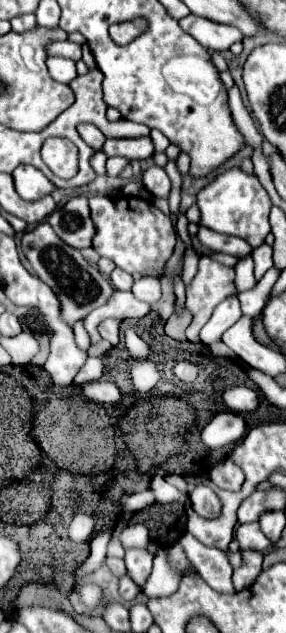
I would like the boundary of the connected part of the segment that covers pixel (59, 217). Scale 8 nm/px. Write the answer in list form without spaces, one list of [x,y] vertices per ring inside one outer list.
[[[84,195],[72,197],[64,207],[48,215],[46,221],[66,245],[74,249],[84,249],[92,245],[94,225],[90,219],[88,199]]]

